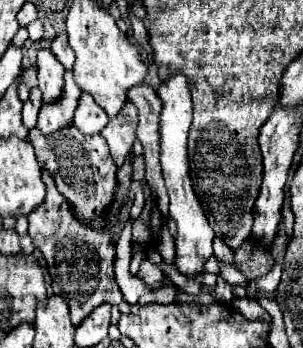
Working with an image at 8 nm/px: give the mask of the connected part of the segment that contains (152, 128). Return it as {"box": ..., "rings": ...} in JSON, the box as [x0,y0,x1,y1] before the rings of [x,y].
{"box":[129,85,175,231],"rings":[[[137,85],[129,91],[129,101],[139,111],[139,127],[137,127],[137,139],[143,145],[145,153],[145,179],[147,185],[155,191],[157,207],[161,215],[167,219],[167,227],[175,231],[175,221],[169,215],[169,197],[165,189],[165,181],[161,177],[161,163],[159,163],[159,113],[163,109],[163,103],[159,101],[159,95],[149,85]]]}

